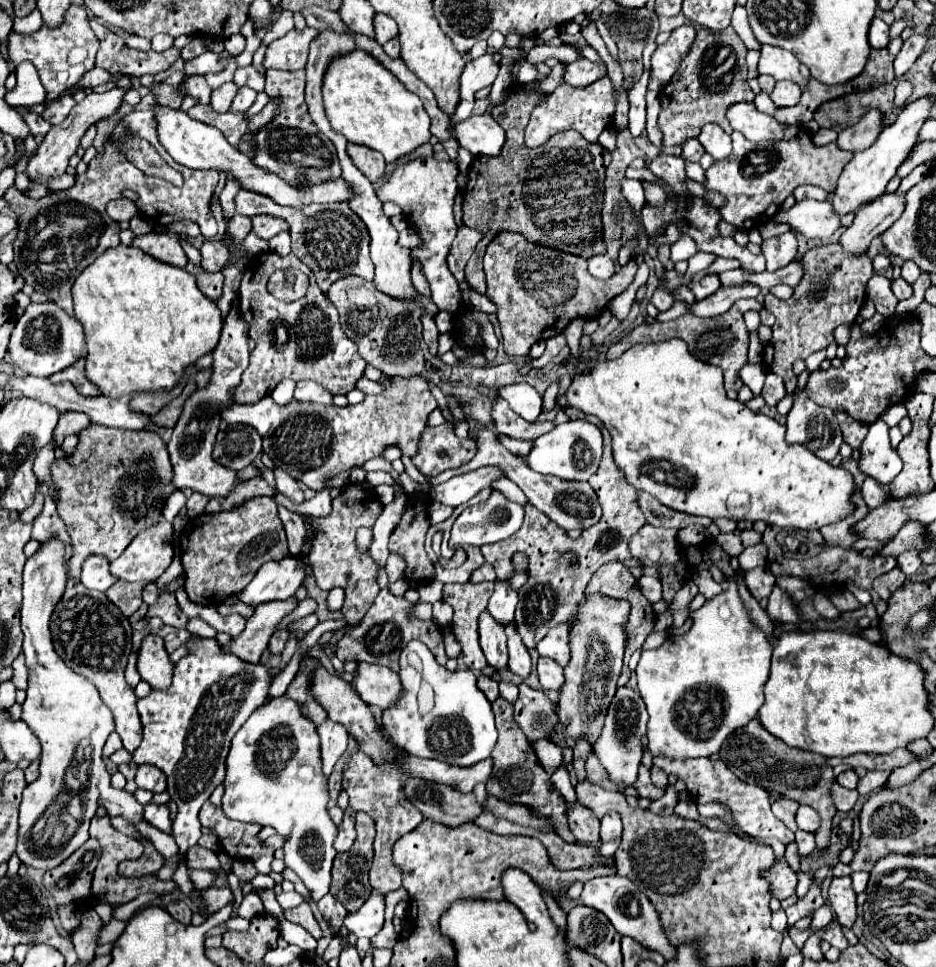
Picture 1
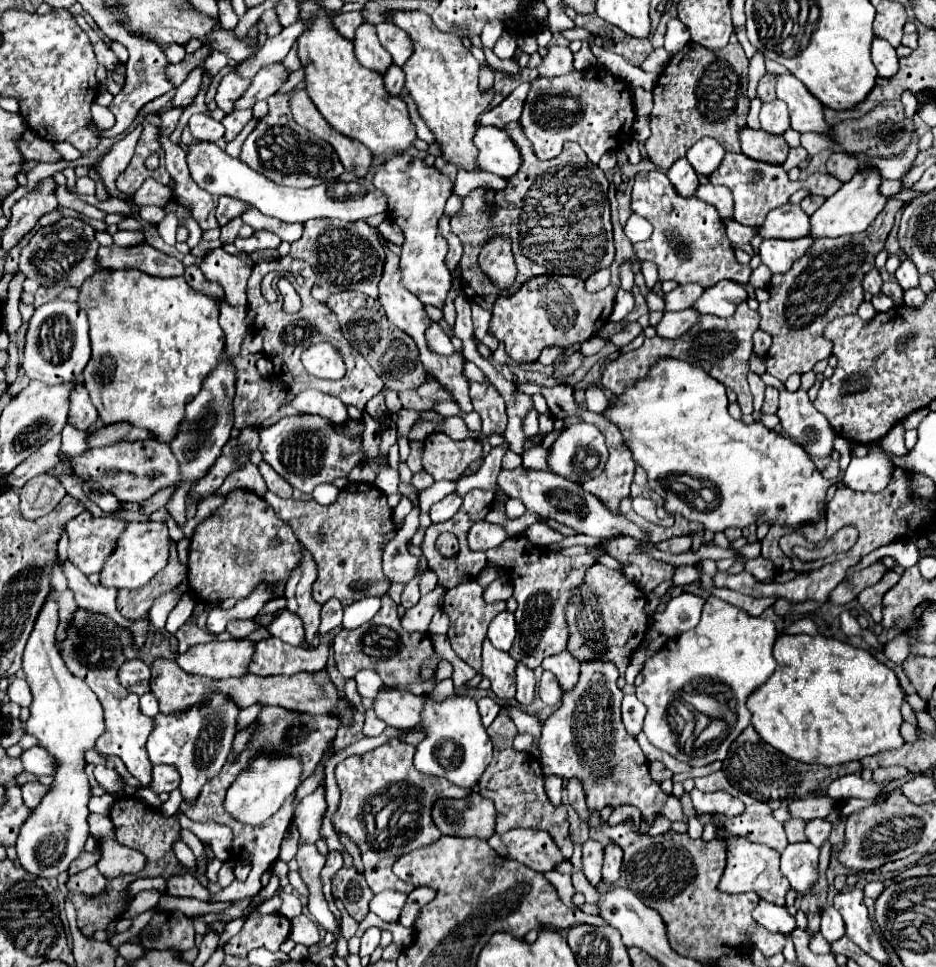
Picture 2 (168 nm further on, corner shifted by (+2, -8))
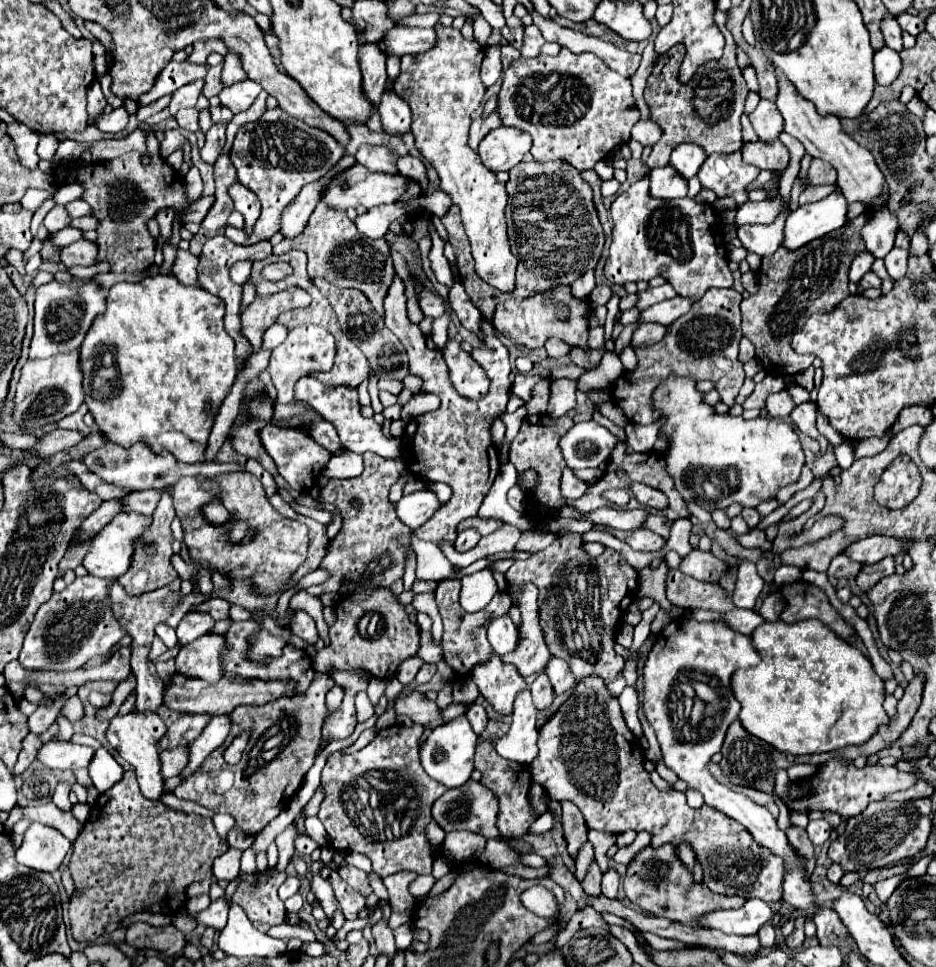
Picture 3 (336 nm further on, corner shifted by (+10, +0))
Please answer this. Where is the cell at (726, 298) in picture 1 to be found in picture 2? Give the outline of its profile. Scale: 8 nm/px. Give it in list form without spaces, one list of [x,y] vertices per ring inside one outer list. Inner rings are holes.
[[[695,309],[665,313],[661,323],[657,325],[657,335],[665,337],[665,339],[677,339],[683,333],[687,333],[687,329],[691,329],[691,325],[695,325],[695,321],[699,321],[699,317],[701,317],[701,313],[695,313]]]

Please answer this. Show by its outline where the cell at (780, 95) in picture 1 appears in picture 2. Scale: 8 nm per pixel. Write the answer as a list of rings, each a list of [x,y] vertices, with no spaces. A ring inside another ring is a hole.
[[[775,99],[769,103],[763,103],[761,107],[761,129],[769,131],[769,133],[783,133],[789,129],[789,113],[787,113],[787,105],[783,105],[783,101]]]

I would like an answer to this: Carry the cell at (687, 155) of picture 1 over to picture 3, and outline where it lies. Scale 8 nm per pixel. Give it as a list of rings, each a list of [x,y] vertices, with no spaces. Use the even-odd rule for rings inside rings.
[[[671,165],[651,169],[649,173],[651,197],[659,199],[679,199],[687,195],[687,181],[675,173]]]

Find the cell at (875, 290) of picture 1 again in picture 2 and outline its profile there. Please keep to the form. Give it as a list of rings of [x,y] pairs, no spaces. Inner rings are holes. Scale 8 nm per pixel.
[[[873,269],[873,271],[869,271],[869,273],[865,275],[863,289],[865,289],[865,291],[869,291],[871,295],[881,293],[881,285],[883,285],[883,279],[881,279],[881,275],[879,275],[879,271],[877,271],[877,269]]]

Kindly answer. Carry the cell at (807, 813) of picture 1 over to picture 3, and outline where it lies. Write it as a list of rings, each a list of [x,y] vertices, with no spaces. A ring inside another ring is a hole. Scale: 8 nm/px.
[[[825,819],[809,821],[809,825],[807,825],[807,835],[813,845],[823,845],[829,839],[829,833],[831,833],[831,827]]]

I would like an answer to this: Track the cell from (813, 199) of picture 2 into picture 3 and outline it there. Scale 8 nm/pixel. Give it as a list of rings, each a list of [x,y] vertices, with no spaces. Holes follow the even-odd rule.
[[[825,185],[825,187],[809,187],[809,189],[803,189],[803,193],[801,193],[801,197],[799,197],[799,205],[821,201],[823,197],[831,195],[833,191],[835,191],[835,187],[831,187],[831,185]]]

